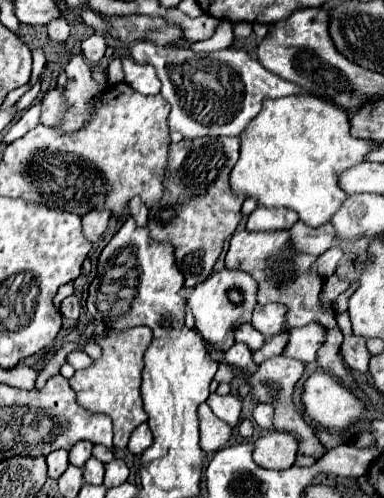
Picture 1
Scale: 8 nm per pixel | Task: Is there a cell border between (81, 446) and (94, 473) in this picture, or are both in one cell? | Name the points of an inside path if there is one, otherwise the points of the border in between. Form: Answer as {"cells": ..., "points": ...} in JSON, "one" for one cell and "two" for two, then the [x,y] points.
{"cells":"two","points":[[83,468],[86,464],[86,461],[88,461],[88,459],[90,459],[90,457],[93,456]]}

